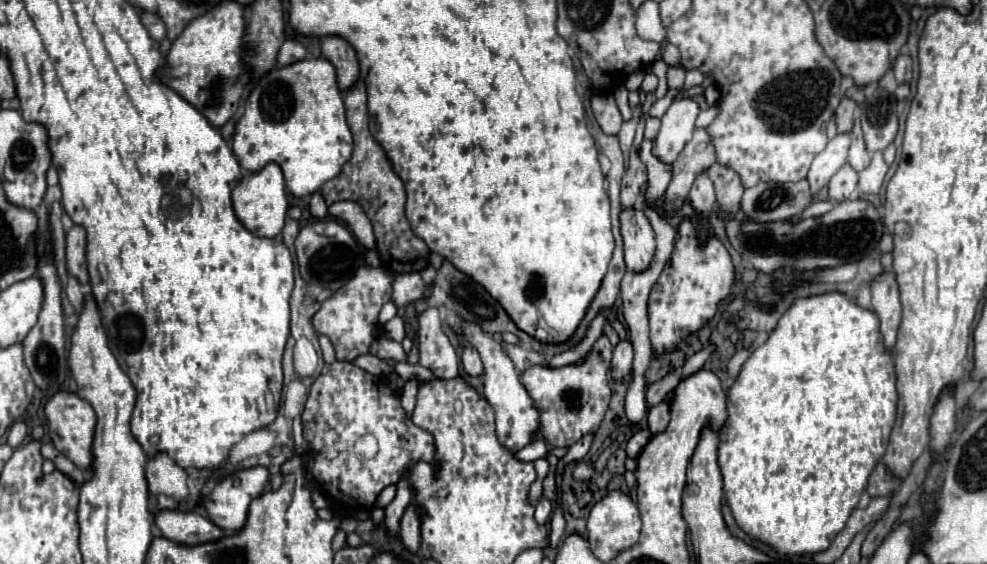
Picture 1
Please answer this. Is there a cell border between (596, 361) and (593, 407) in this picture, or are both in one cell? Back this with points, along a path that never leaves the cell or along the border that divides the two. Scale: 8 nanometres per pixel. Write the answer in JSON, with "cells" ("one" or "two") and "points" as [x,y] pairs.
{"cells":"one","points":[[596,384]]}

